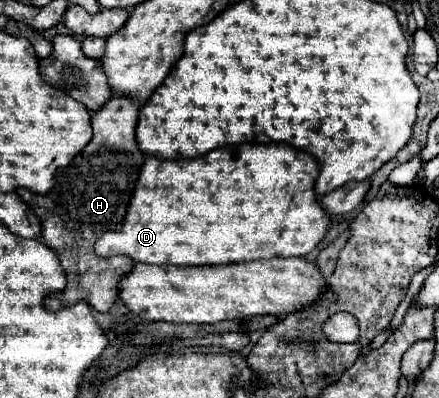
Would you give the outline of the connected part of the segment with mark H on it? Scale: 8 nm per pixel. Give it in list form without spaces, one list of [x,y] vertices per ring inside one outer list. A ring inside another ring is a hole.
[[[113,95],[109,103],[93,115],[93,139],[63,169],[55,189],[49,195],[35,195],[27,189],[17,193],[41,219],[41,237],[57,253],[65,275],[67,289],[45,299],[45,309],[59,311],[77,301],[87,301],[93,309],[105,313],[119,295],[119,281],[133,269],[131,259],[103,259],[95,255],[93,243],[105,231],[119,229],[125,221],[135,183],[139,179],[145,153],[135,141],[135,123],[141,103],[125,95]]]

